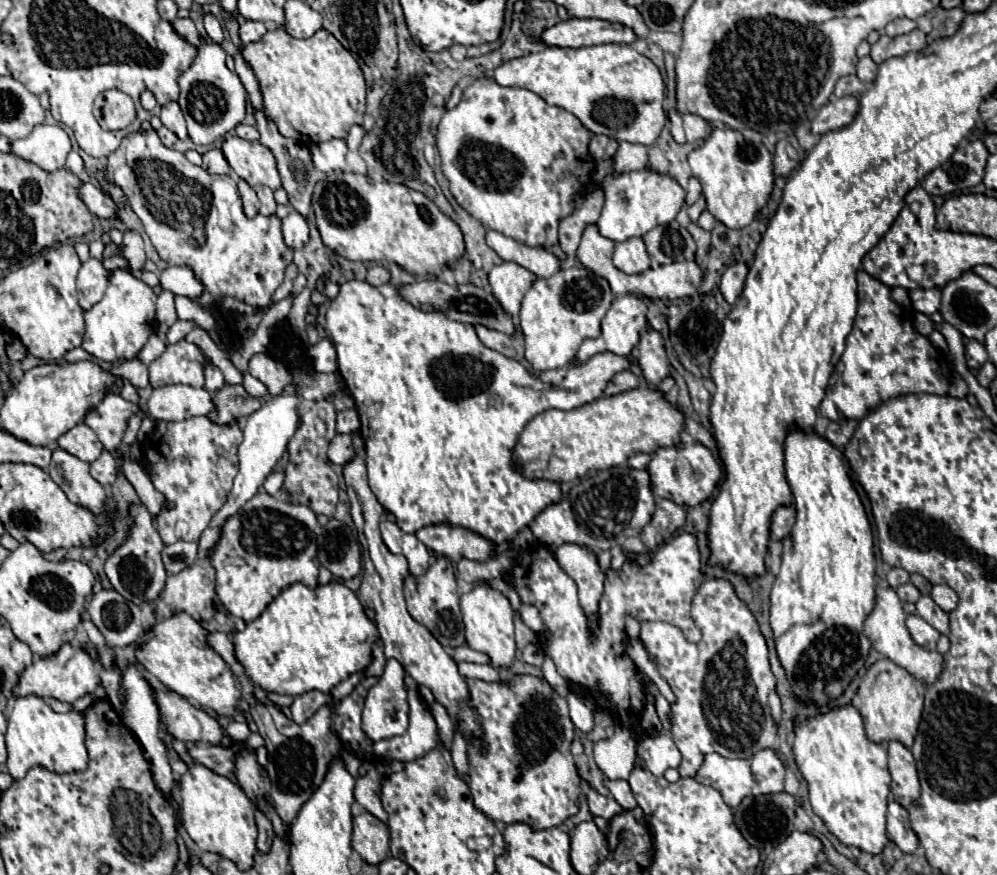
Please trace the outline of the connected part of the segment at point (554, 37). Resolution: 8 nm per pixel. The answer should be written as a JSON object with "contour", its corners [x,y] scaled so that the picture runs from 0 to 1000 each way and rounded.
{"contour":[[[572,21],[546,32],[544,48],[562,55],[584,55],[584,53],[610,50],[610,48],[634,50],[638,48],[638,39],[624,27],[614,27],[608,23]]]}

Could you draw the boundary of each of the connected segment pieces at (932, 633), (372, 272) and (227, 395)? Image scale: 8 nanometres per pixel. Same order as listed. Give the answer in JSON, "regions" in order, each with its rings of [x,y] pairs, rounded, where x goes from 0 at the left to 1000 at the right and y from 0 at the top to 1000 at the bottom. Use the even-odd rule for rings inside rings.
{"regions":[[[[911,702],[909,715],[911,715],[915,729],[919,731],[919,736],[923,736],[925,741],[931,741],[931,743],[939,743],[943,722],[939,718],[935,718],[927,706],[923,706],[921,702]]],[[[373,304],[369,309],[369,315],[367,315],[367,322],[373,325],[373,327],[383,327],[391,320],[391,311],[385,306],[385,304]]],[[[227,439],[221,448],[213,450],[213,457],[217,462],[217,469],[209,473],[211,480],[219,485],[231,485],[243,473],[253,473],[261,466],[261,459],[251,455],[243,441],[231,441]]]]}

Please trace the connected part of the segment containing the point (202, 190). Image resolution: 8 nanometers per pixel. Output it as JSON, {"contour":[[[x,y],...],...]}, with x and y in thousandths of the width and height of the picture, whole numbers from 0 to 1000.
{"contour":[[[140,149],[136,153],[126,155],[120,169],[108,178],[106,197],[108,197],[108,206],[118,210],[126,219],[132,240],[142,251],[144,263],[150,270],[160,295],[166,302],[193,304],[195,315],[205,327],[205,334],[199,341],[195,341],[195,345],[213,357],[213,361],[217,363],[217,377],[221,379],[223,389],[231,391],[229,379],[239,379],[237,377],[239,363],[233,361],[229,352],[223,350],[225,341],[237,341],[257,352],[267,352],[273,347],[273,336],[285,322],[287,304],[293,302],[293,283],[289,283],[283,274],[281,251],[277,245],[273,247],[259,245],[257,249],[249,251],[239,235],[227,238],[227,240],[217,238],[213,231],[215,222],[211,215],[213,201],[205,192],[191,187],[183,174],[166,169],[160,162],[156,149]]]}

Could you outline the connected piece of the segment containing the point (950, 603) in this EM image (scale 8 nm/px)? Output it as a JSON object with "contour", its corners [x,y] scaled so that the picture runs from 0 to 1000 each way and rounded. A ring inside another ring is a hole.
{"contour":[[[949,667],[937,670],[935,677],[933,677],[933,681],[935,681],[935,686],[937,686],[947,699],[955,699],[955,697],[961,693],[961,679],[959,679],[953,670],[949,670]]]}

